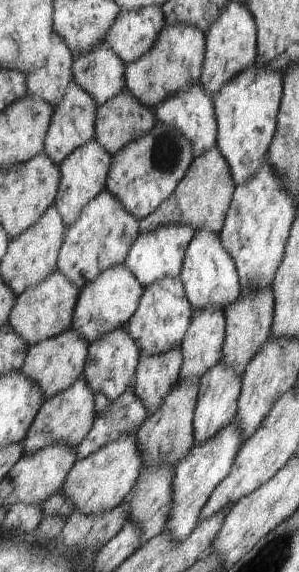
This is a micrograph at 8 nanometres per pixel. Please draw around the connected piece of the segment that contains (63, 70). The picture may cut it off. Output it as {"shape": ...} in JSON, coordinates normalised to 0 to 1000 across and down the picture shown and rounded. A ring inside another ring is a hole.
{"shape":[[[184,58],[174,89],[147,114],[87,131],[94,164],[191,185],[247,138],[247,103],[217,68]]]}

